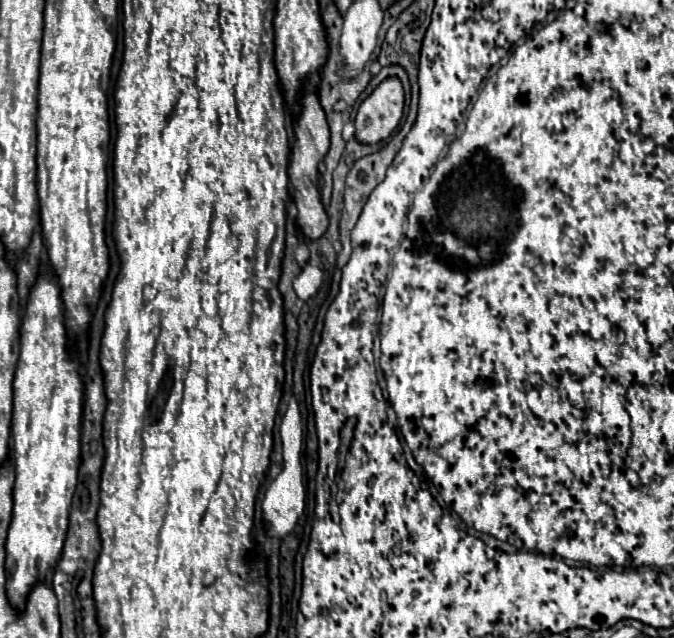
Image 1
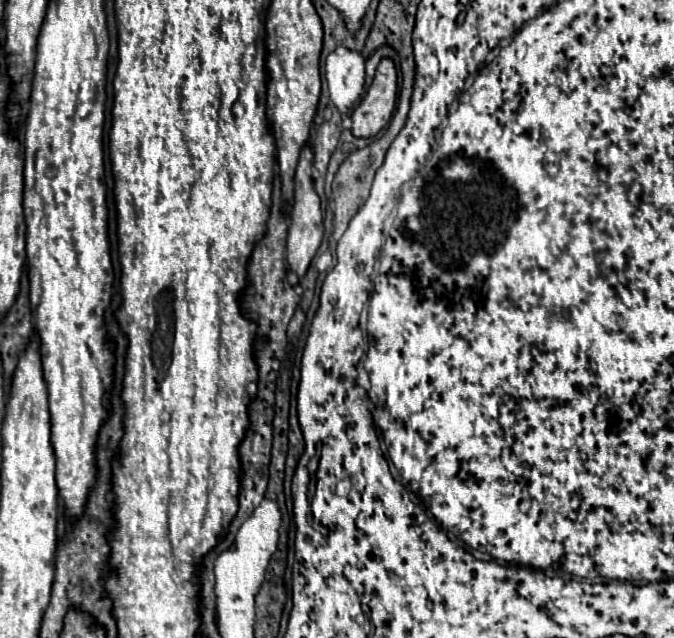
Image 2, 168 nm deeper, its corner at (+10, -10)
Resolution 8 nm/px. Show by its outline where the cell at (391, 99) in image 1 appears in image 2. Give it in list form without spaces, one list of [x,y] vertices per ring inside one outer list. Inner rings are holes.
[[[382,58],[376,68],[372,86],[368,88],[366,96],[352,114],[354,136],[368,138],[388,126],[396,106],[396,92],[398,92],[398,76],[394,62],[390,58]]]

